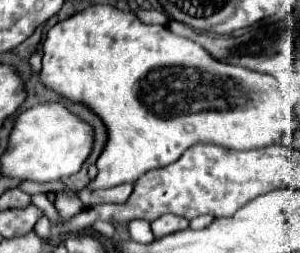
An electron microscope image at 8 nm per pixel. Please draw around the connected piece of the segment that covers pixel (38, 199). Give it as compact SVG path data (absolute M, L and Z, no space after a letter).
M33 194L33 196L31 196L31 202L33 202L35 206L39 206L41 210L45 210L51 220L55 220L55 208L51 206L51 202L47 200L45 194Z

